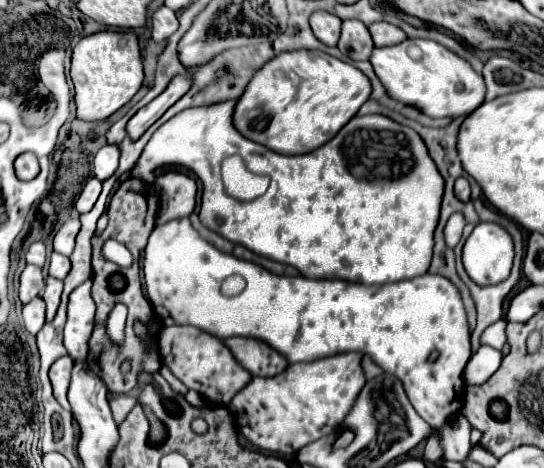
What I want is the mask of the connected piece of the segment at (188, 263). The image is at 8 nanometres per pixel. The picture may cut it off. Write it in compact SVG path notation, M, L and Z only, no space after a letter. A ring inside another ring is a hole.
M178 218L152 230L144 250L144 280L152 308L164 326L188 324L222 340L232 336L256 338L280 352L290 364L314 362L344 352L362 352L384 372L394 374L404 384L410 404L430 426L440 428L462 408L466 386L464 368L472 356L470 326L458 288L440 274L424 274L420 278L384 286L352 284L344 280L308 280L304 276L276 276L262 266L220 252L200 238L188 218ZM232 274L244 276L246 288L242 294L230 298L220 292L220 284ZM432 352L438 352L434 362L430 360Z

